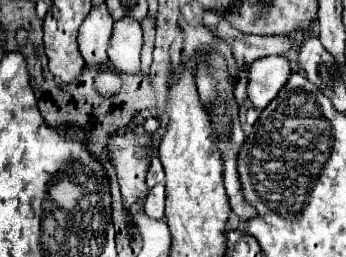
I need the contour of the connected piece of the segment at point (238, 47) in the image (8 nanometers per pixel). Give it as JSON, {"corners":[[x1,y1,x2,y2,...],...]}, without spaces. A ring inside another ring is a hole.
{"corners":[[221,19,217,23,215,29,231,47,235,53,235,59,239,63,239,77,241,83,235,91,235,99,239,103,239,107,245,103,247,93,245,93,245,85,247,85,247,67,265,55,275,55,275,53,285,53,291,47,291,39,289,37,261,37,261,35,243,35,241,31,237,31,231,23,227,23,225,19]]}

